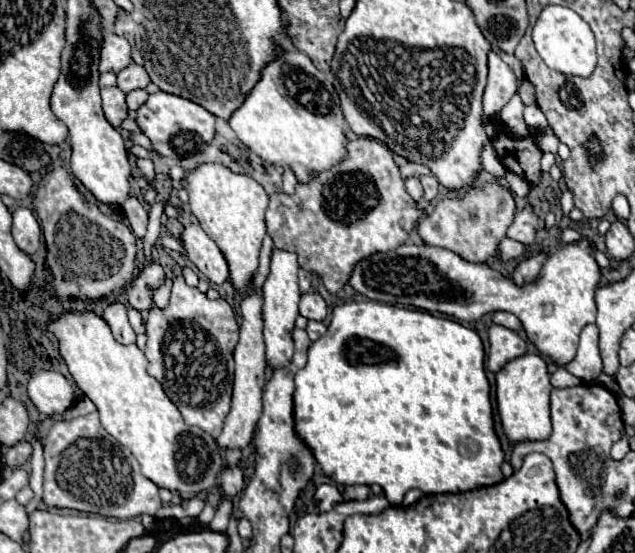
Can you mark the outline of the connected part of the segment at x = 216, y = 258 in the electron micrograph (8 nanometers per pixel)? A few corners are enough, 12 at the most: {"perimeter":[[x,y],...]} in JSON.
{"perimeter":[[187,224],[187,258],[213,282],[229,280],[219,246],[199,224]]}

